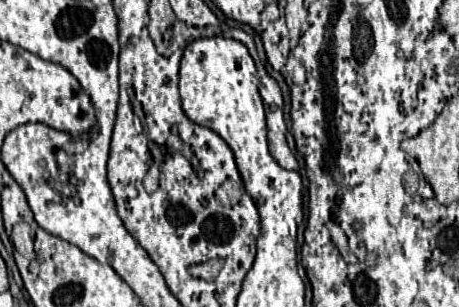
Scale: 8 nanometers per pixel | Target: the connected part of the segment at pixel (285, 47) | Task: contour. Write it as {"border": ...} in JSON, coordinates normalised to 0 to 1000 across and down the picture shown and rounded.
{"border":[[[619,52],[599,72],[582,72],[573,65],[575,107],[569,127],[580,173],[580,189],[590,215],[612,231],[625,199],[627,166],[632,166],[627,94],[619,72]]]}

